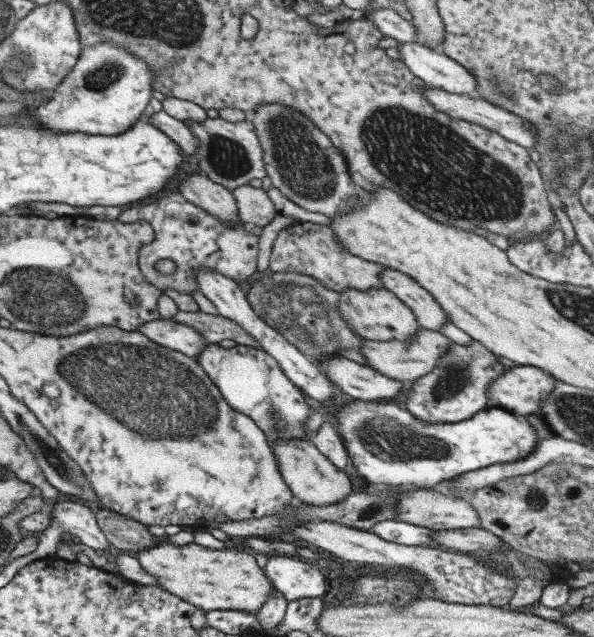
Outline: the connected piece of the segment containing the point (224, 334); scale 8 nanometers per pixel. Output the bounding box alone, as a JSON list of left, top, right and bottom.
[169,310,260,349]

